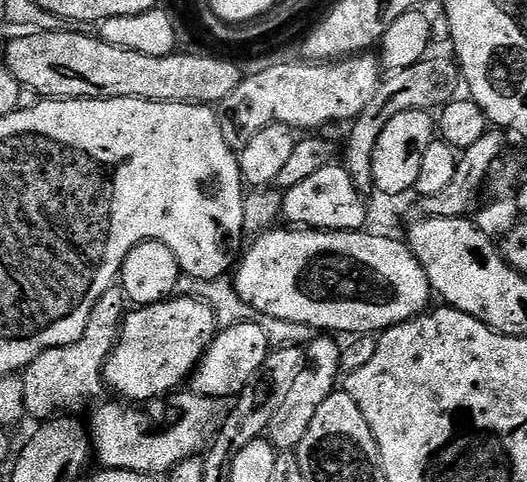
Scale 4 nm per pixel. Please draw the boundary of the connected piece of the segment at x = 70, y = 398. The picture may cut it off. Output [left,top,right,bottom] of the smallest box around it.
[22,284,125,420]

